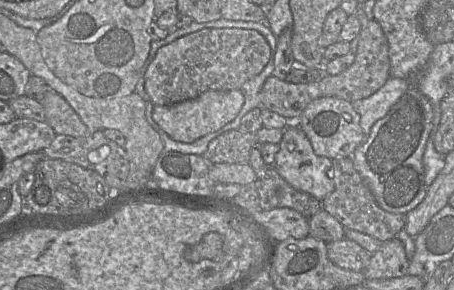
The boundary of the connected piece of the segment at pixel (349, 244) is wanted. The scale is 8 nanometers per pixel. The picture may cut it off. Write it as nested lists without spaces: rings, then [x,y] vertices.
[[[347,238],[328,242],[327,253],[335,265],[352,271],[364,271],[371,257],[365,248]]]

